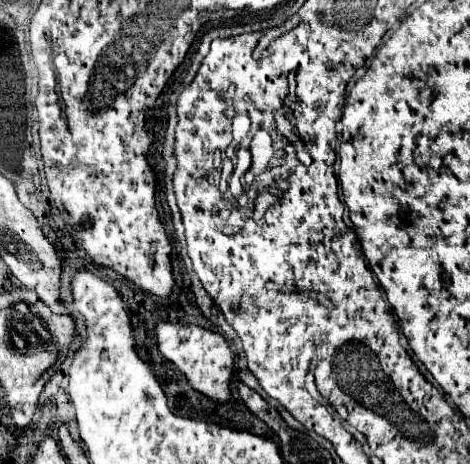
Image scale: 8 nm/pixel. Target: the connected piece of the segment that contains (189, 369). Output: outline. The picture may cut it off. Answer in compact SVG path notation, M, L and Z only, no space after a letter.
M159 322L155 328L159 352L171 360L189 380L193 390L209 396L209 400L227 404L231 400L231 378L233 378L233 350L227 340L211 330L193 324L169 324Z

